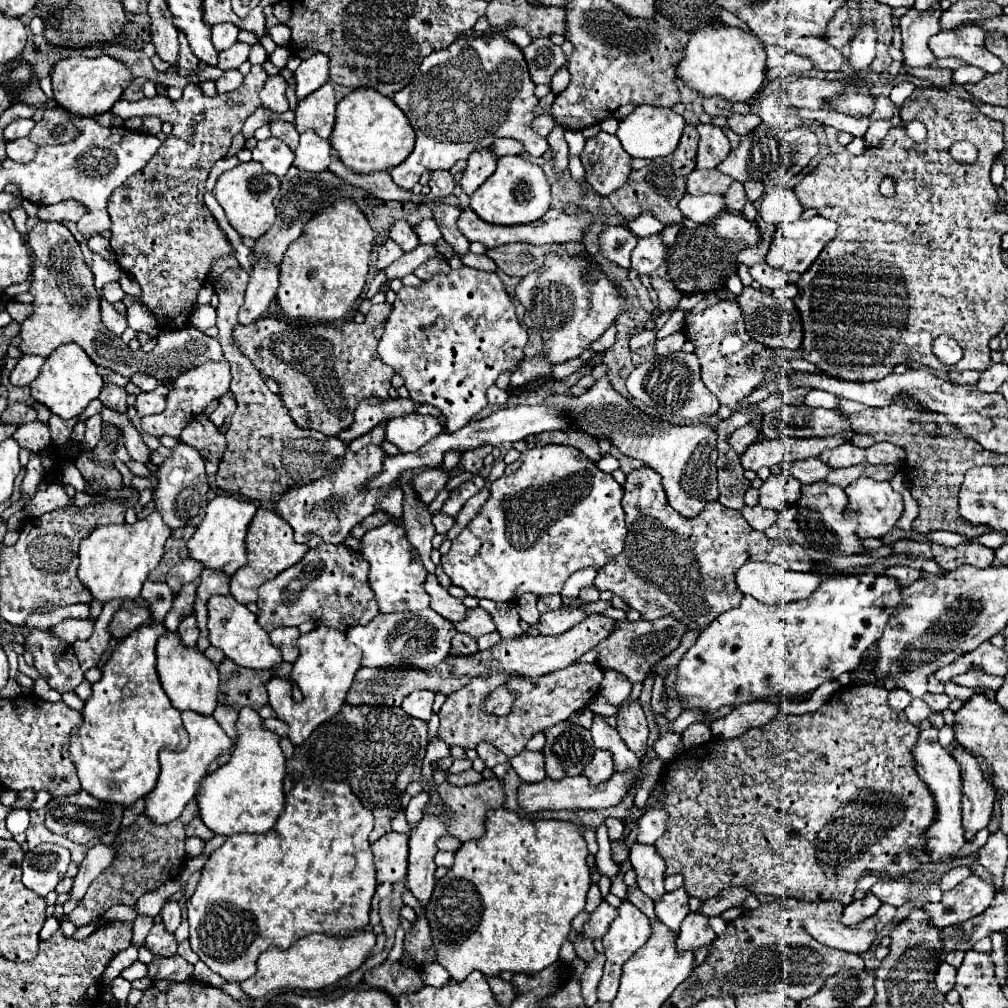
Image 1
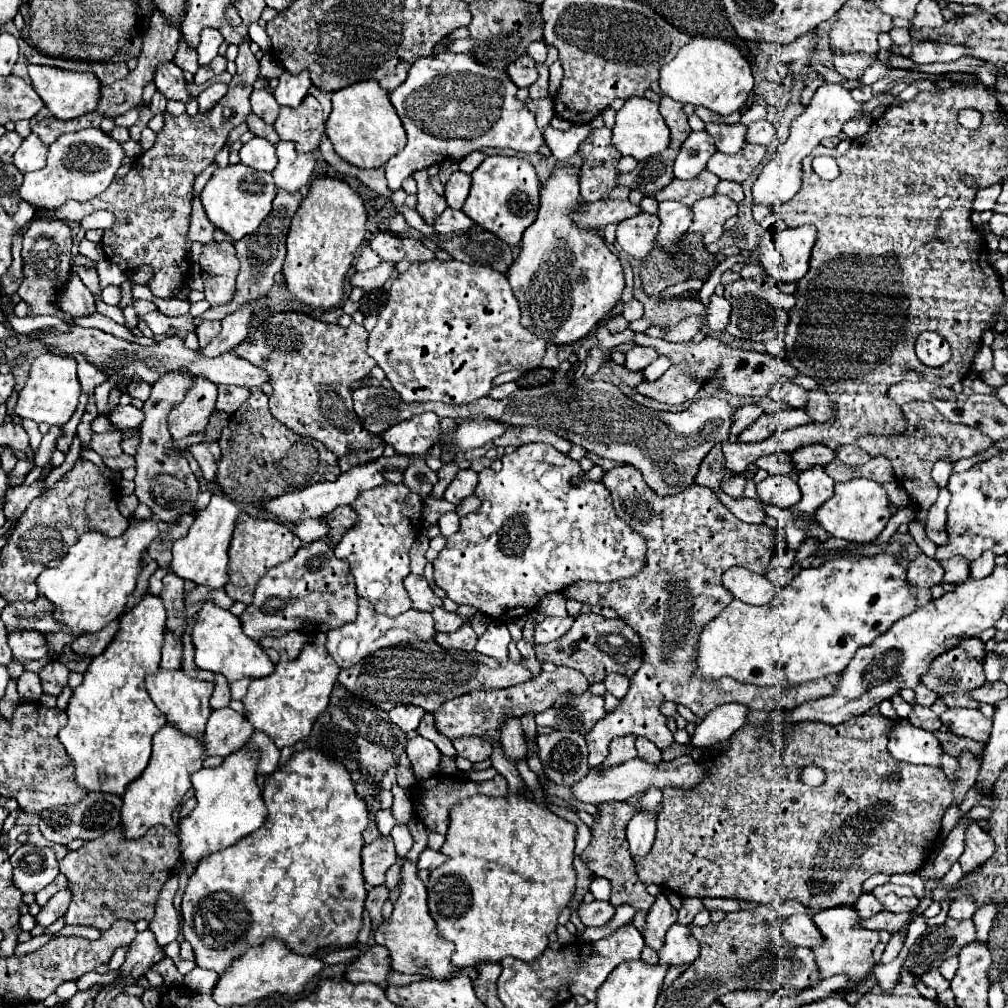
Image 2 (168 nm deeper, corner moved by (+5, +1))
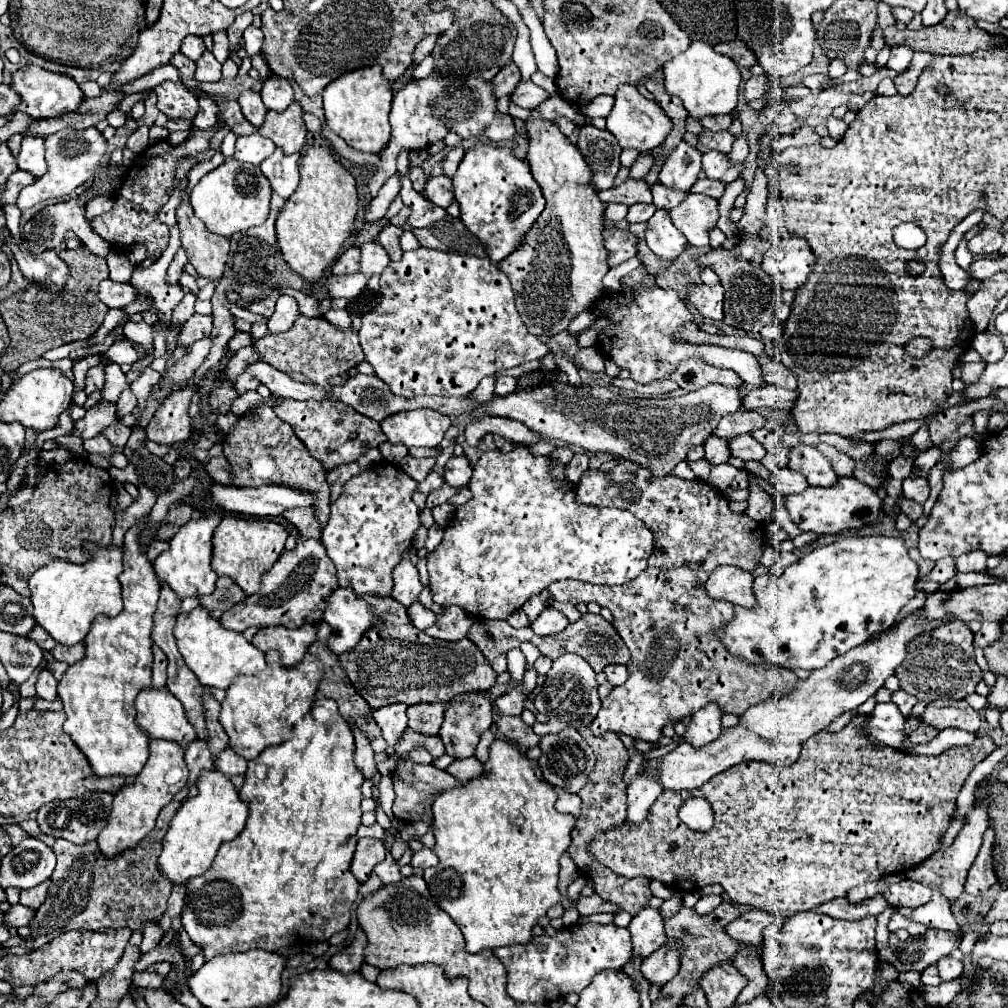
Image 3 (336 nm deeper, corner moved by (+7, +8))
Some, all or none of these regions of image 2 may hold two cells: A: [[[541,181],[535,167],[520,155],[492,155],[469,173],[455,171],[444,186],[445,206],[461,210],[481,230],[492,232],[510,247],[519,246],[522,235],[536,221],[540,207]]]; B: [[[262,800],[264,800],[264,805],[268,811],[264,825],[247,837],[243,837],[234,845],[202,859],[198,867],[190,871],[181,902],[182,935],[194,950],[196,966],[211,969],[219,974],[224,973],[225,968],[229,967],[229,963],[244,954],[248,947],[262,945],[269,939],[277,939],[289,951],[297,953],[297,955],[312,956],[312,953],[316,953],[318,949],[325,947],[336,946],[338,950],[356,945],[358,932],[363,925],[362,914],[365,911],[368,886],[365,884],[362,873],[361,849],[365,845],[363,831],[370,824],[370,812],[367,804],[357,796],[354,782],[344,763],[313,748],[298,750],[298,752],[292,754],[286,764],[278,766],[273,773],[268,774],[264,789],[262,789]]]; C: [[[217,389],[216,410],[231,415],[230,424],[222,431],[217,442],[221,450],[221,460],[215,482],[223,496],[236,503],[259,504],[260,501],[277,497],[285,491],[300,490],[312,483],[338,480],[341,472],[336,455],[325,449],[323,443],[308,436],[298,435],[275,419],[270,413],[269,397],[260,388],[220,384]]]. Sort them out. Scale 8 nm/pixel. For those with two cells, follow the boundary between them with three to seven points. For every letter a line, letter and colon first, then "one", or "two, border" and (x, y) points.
A: two, border (470, 174), (468, 194), (463, 200), (461, 210)
B: one
C: two, border (251, 388), (250, 394), (243, 403), (230, 414)

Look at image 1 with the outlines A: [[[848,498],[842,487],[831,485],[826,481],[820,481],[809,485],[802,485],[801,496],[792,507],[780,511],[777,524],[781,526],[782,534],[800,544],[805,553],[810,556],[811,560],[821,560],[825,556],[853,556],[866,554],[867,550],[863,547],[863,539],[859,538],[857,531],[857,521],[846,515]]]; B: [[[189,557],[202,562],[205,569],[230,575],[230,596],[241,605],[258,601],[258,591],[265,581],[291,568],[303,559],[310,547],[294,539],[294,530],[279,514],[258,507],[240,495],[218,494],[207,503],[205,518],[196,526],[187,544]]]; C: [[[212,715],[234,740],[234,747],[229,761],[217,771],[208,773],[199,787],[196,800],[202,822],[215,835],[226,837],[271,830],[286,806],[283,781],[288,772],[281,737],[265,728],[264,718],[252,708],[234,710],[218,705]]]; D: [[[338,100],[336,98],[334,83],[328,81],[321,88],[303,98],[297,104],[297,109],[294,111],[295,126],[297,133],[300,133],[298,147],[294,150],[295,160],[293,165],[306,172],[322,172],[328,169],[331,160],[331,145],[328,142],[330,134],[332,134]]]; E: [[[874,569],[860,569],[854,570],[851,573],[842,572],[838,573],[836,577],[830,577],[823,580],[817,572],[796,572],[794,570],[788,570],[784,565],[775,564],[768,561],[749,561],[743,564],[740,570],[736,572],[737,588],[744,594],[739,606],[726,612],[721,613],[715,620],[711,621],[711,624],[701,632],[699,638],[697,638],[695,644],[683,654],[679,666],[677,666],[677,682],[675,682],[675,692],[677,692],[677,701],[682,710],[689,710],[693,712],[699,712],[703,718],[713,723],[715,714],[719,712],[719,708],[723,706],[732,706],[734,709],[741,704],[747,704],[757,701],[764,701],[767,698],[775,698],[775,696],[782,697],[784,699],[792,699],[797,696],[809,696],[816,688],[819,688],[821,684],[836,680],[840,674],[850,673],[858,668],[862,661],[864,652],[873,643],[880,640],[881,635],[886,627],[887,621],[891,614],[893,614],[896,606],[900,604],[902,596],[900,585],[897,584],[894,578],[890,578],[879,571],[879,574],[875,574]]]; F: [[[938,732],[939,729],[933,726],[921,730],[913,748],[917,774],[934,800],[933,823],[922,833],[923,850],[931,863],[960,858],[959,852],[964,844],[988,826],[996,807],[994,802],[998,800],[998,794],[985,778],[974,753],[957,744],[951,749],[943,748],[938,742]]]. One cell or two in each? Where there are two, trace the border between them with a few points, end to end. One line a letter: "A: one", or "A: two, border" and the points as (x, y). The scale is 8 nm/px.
A: one
B: two, border (257, 508), (246, 529), (244, 538), (246, 562), (231, 576)
C: two, border (238, 710), (234, 721), (235, 741)
D: two, border (300, 133), (312, 128), (321, 137), (327, 139)
E: two, border (822, 579), (812, 594), (804, 599), (765, 603), (752, 595), (744, 595)
F: two, border (948, 749), (959, 768), (963, 793), (961, 812), (964, 837), (967, 840)

